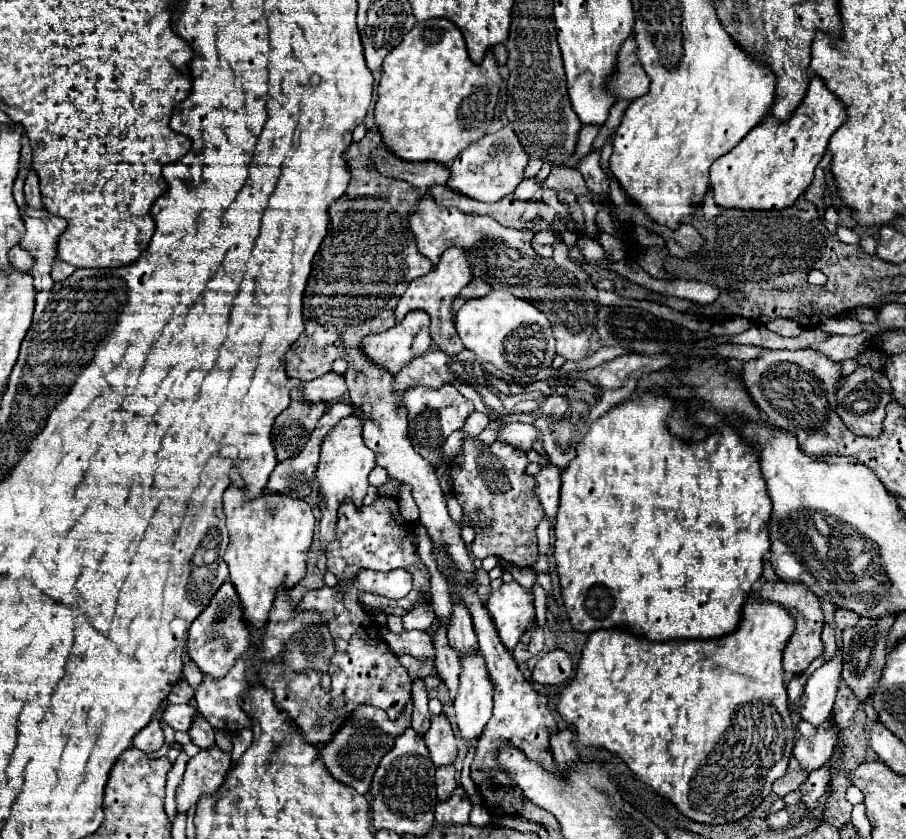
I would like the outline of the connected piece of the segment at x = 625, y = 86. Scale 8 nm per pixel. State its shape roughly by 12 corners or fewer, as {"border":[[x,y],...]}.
{"border":[[625,39],[607,87],[615,97],[637,99],[649,77],[637,59],[637,43]]}

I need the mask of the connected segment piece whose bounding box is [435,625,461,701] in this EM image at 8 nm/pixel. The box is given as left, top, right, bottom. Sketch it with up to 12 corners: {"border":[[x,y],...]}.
{"border":[[439,627],[435,637],[437,673],[453,701],[461,665],[447,647],[447,631]]}

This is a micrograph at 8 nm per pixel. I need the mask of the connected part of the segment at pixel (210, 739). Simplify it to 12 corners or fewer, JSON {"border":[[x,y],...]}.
{"border":[[201,715],[187,733],[199,749],[215,745],[213,727]]}

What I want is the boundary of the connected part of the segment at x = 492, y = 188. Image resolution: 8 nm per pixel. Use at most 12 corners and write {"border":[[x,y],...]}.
{"border":[[511,127],[477,139],[449,163],[445,187],[495,203],[529,163]]}

